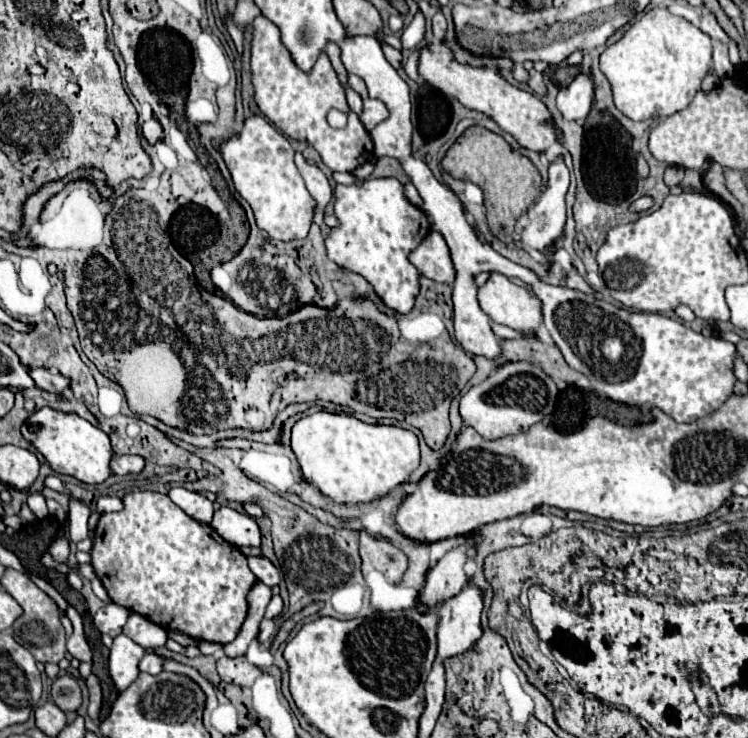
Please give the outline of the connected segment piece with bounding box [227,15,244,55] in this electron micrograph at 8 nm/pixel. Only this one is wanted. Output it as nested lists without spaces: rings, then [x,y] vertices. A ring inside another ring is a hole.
[[[233,15],[227,18],[227,30],[235,43],[236,49],[240,55],[244,52],[244,35],[243,32],[234,24]]]

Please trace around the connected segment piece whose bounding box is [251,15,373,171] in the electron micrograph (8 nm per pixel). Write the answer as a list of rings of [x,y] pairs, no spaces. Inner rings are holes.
[[[259,15],[253,21],[251,37],[251,81],[255,87],[255,103],[261,113],[289,139],[307,141],[331,171],[353,171],[367,163],[373,155],[373,141],[369,131],[361,125],[359,117],[349,109],[345,89],[323,51],[309,73],[303,73],[293,61],[289,49],[281,41],[281,31],[269,19]],[[339,109],[347,113],[347,125],[333,129],[327,123],[327,113]]]

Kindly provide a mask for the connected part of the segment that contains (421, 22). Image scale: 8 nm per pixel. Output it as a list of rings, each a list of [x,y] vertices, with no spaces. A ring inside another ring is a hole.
[[[419,11],[413,17],[413,21],[403,29],[403,35],[401,35],[401,49],[415,49],[417,45],[421,45],[423,41],[423,35],[426,32],[426,22],[424,15]]]

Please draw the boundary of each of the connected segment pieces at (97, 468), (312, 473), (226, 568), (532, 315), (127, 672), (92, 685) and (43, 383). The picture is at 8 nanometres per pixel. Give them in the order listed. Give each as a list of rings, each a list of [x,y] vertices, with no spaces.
[[[41,407],[23,423],[21,433],[47,459],[51,469],[61,475],[77,477],[79,481],[89,485],[103,483],[111,475],[109,461],[113,457],[113,449],[109,437],[99,427],[91,425],[75,413],[63,413],[51,407]]]
[[[317,411],[299,419],[291,433],[291,447],[301,463],[303,477],[321,489],[323,495],[333,499],[335,503],[365,503],[379,501],[381,495],[389,493],[397,485],[405,483],[407,477],[419,465],[419,441],[413,431],[395,427],[395,425],[367,425],[353,415],[345,413],[329,413]]]
[[[133,491],[127,493],[123,497],[123,509],[117,513],[103,513],[99,523],[97,523],[97,531],[95,531],[95,541],[93,541],[93,549],[91,549],[91,559],[93,559],[93,569],[97,573],[97,577],[101,579],[101,583],[105,585],[109,597],[113,599],[113,603],[127,607],[143,617],[147,617],[149,621],[161,625],[165,631],[181,631],[185,635],[189,635],[191,639],[199,639],[199,641],[213,641],[213,643],[229,643],[237,637],[241,623],[245,621],[247,615],[247,593],[253,587],[253,583],[257,581],[257,577],[251,573],[251,569],[247,567],[247,557],[231,543],[227,543],[211,525],[199,523],[195,519],[191,519],[183,509],[179,509],[167,495],[163,493],[153,493],[153,491]]]
[[[491,273],[489,279],[477,289],[477,301],[481,305],[481,309],[495,321],[507,327],[513,327],[517,331],[523,333],[531,333],[539,327],[541,323],[541,301],[537,297],[533,297],[531,293],[527,293],[523,287],[513,285],[505,275],[501,273]]]
[[[117,635],[111,645],[109,655],[109,675],[115,683],[115,689],[121,693],[125,691],[139,675],[139,661],[145,655],[145,649],[137,645],[127,635]]]
[[[95,675],[87,677],[87,689],[89,689],[89,717],[93,721],[99,721],[101,711],[101,685]]]
[[[43,367],[29,369],[29,375],[35,381],[35,385],[47,393],[59,393],[61,389],[69,387],[69,379],[65,379],[63,375],[57,375],[49,369],[43,369]]]

